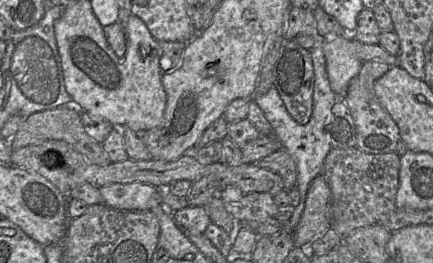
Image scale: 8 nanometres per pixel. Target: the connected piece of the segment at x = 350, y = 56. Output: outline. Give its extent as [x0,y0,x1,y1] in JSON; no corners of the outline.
[291,34,363,97]

